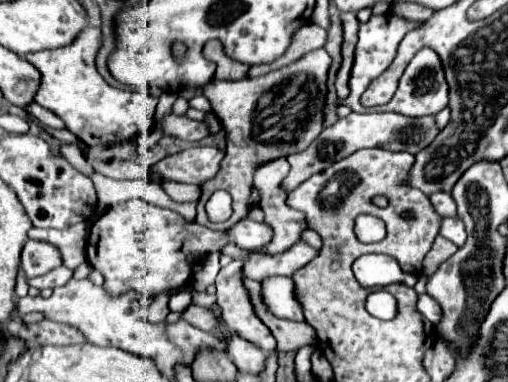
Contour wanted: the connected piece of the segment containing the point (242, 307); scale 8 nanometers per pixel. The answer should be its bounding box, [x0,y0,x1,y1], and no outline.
[216,261,276,351]

